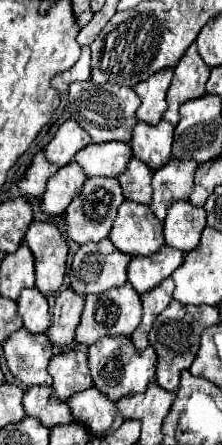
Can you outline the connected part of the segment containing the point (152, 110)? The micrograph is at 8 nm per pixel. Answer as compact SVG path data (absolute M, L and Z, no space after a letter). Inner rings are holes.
M164 69L160 73L154 73L146 81L134 87L134 91L140 95L142 105L136 111L136 119L156 125L160 121L160 113L166 109L166 91L172 81L172 69Z

